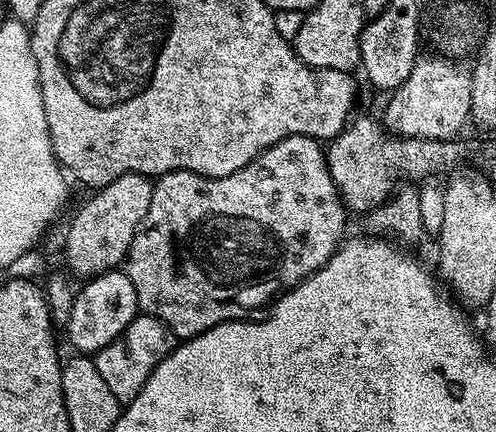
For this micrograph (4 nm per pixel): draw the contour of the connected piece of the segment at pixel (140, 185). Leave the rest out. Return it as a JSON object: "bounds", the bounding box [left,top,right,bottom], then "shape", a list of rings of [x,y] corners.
{"bounds":[62,174,153,279],"shape":[[[123,174],[118,180],[99,187],[93,198],[81,204],[72,223],[66,226],[66,244],[62,253],[63,260],[68,261],[67,269],[77,279],[95,278],[97,274],[117,269],[127,259],[136,230],[150,208],[153,185],[153,179],[147,174]]]}

